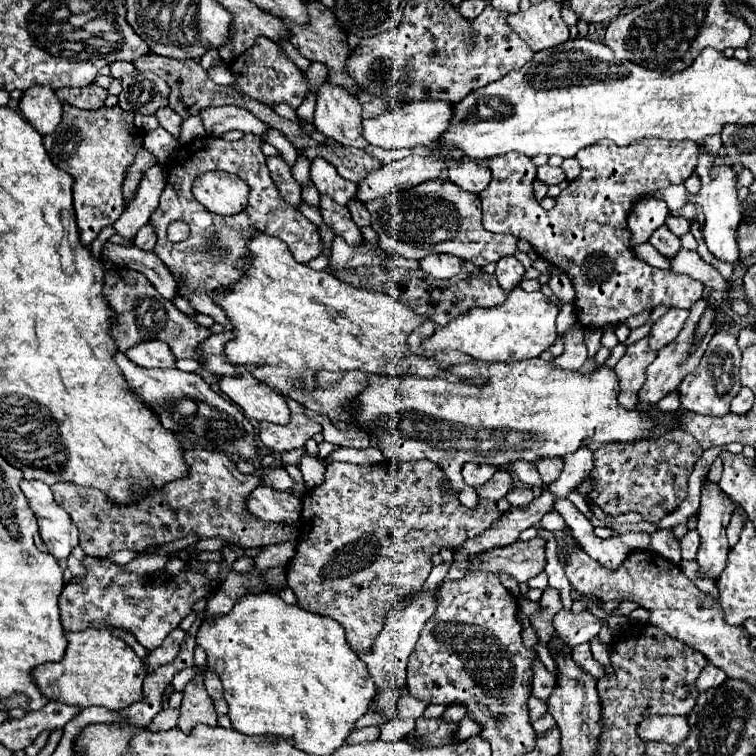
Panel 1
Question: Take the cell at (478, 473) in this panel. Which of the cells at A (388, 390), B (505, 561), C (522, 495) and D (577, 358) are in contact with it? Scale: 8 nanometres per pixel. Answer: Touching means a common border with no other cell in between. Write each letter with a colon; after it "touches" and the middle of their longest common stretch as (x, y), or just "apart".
A: touches (475, 462)
B: apart
C: apart
D: apart

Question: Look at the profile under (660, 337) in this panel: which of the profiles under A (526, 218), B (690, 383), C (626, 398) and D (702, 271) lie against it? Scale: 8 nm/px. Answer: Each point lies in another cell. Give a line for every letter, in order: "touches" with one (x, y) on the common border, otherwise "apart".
A: touches (679, 308)
B: apart
C: touches (650, 346)
D: apart

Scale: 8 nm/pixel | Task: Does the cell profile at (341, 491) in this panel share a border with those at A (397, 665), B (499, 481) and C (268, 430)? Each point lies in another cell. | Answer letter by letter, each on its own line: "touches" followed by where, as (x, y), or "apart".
A: touches (377, 635)
B: touches (488, 499)
C: apart

